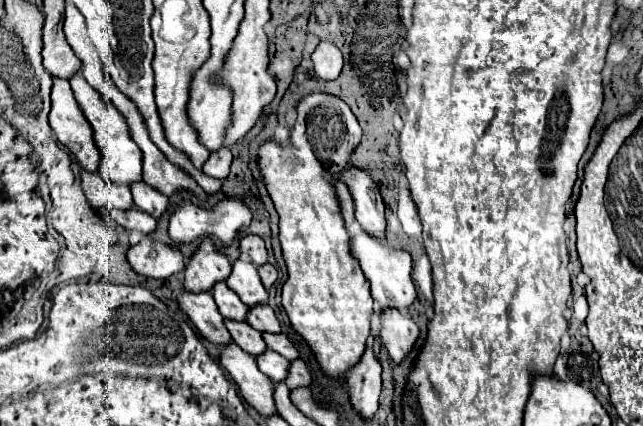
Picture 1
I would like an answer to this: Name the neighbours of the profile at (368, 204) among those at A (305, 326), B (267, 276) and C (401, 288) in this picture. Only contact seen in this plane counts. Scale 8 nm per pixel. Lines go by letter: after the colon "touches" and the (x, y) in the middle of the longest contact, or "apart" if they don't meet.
A: touches (343, 170)
B: apart
C: touches (372, 235)

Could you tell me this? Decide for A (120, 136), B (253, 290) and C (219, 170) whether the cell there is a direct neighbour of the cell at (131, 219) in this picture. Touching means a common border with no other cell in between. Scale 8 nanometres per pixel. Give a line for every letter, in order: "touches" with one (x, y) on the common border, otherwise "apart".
A: apart
B: apart
C: apart

